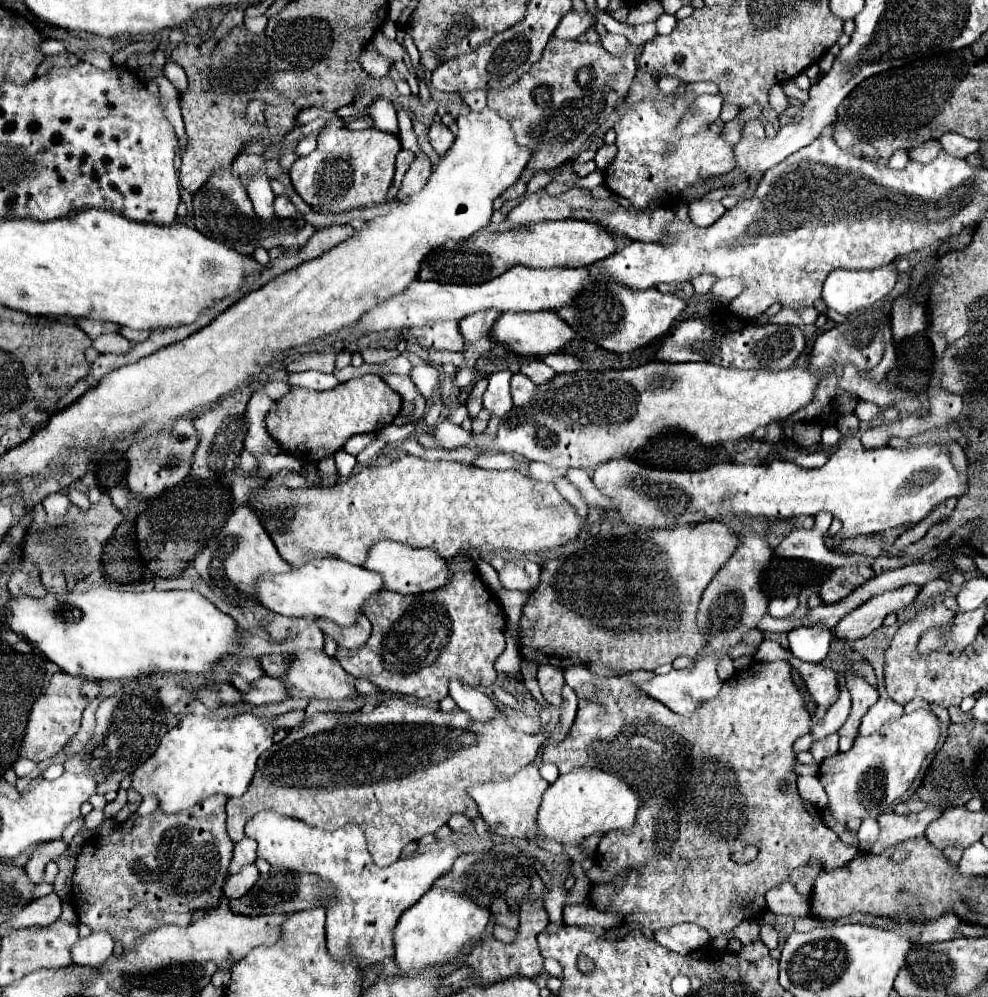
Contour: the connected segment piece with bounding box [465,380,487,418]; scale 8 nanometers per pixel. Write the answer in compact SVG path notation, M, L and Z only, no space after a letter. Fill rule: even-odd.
M479 380L473 386L473 390L471 390L471 394L469 394L467 402L465 402L467 412L469 412L471 418L475 418L479 414L479 410L483 408L483 392L485 392L485 388L487 388L487 380Z

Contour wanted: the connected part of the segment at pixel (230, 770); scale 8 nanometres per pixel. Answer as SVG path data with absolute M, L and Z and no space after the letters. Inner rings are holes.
M187 714L159 742L155 754L135 770L133 788L139 794L155 794L161 810L175 814L187 810L197 800L213 794L245 794L259 756L273 746L273 718L239 714L235 718L209 718Z

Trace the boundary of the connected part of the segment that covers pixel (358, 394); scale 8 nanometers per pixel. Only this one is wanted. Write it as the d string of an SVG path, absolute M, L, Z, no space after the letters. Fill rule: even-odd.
M365 374L327 392L293 388L287 396L275 402L265 422L269 434L287 454L307 464L317 464L325 456L339 452L351 436L379 432L381 428L389 426L397 418L399 410L401 396L393 392L379 376Z

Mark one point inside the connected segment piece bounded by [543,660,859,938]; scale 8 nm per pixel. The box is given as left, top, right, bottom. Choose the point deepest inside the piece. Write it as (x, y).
(723, 778)

